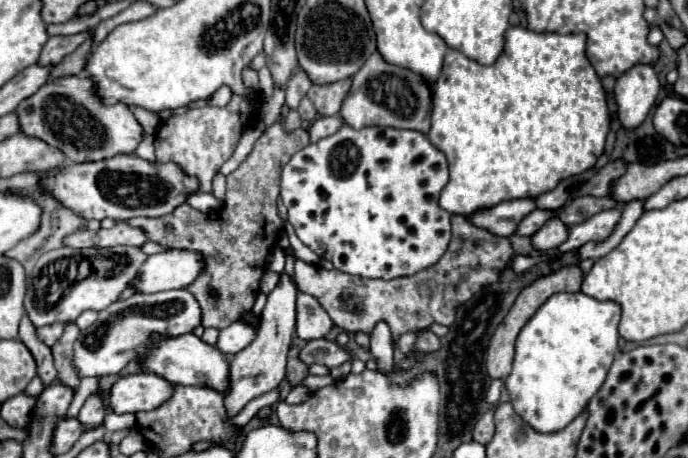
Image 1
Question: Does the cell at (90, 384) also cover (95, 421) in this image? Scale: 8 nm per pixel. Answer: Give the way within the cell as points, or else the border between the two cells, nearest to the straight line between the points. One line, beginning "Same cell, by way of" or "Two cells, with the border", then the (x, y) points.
Two cells, with the border (77, 417), (79, 415), (79, 412), (81, 411), (81, 408), (83, 407), (83, 404), (87, 401), (87, 398), (96, 393)

